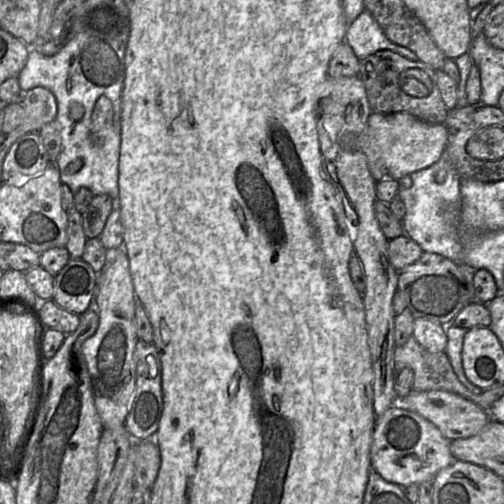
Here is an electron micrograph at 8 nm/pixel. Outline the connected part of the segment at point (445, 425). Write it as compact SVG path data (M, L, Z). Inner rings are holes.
M412 389L407 396L396 397L392 407L416 412L432 422L448 440L477 435L492 418L489 411L474 402L443 390L415 391Z

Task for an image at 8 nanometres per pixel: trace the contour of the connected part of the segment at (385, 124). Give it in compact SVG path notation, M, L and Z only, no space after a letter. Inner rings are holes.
M372 112L355 144L366 156L371 174L378 182L385 178L399 180L436 163L445 150L448 137L449 130L444 124L431 124L407 112Z

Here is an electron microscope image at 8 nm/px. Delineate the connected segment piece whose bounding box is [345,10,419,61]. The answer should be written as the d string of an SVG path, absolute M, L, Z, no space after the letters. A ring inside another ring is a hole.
M367 10L348 25L345 41L351 46L359 60L380 50L392 50L410 60L419 60L410 49L390 41Z

